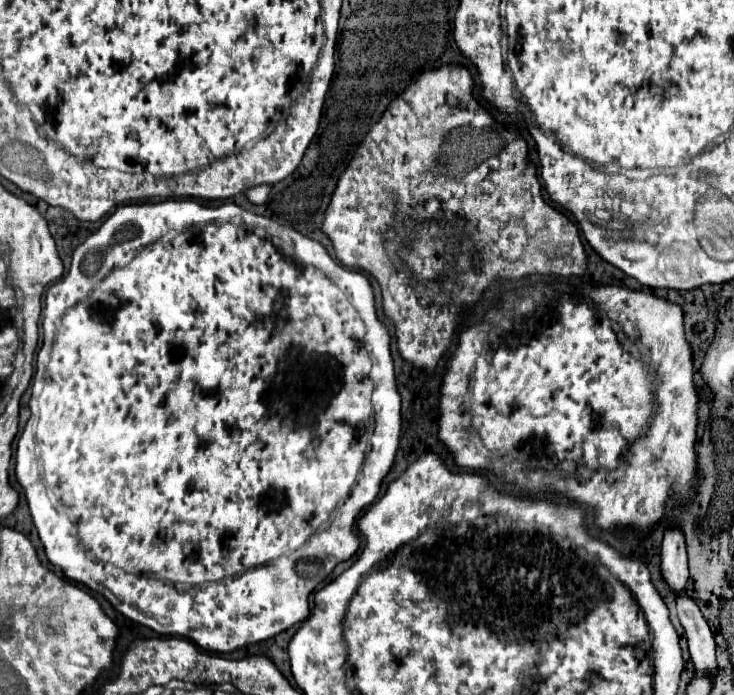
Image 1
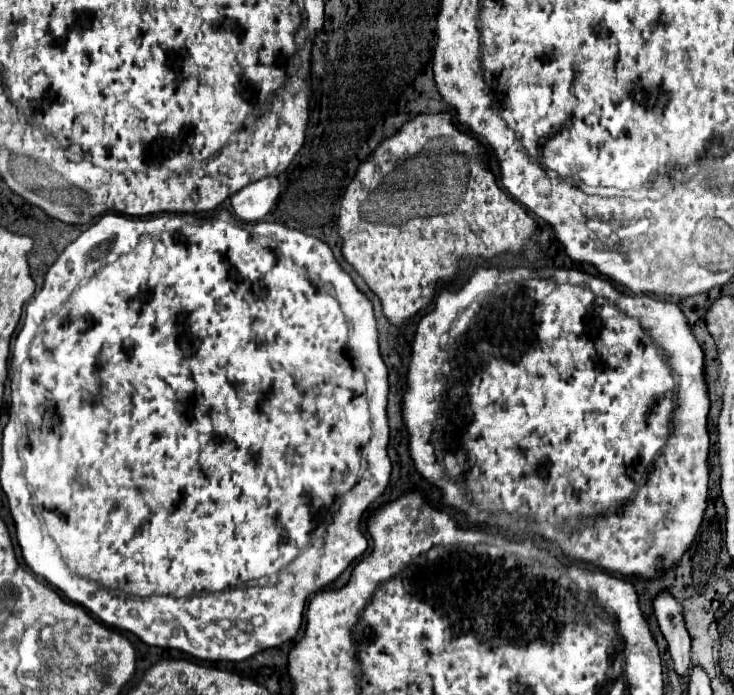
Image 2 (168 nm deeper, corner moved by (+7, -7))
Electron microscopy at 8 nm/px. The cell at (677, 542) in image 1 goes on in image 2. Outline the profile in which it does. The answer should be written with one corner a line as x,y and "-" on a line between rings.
667,592
659,594
653,602
657,622
665,640
669,642
669,654
673,658
673,668
679,678
689,674
689,656
691,656
691,638
687,634
681,604

